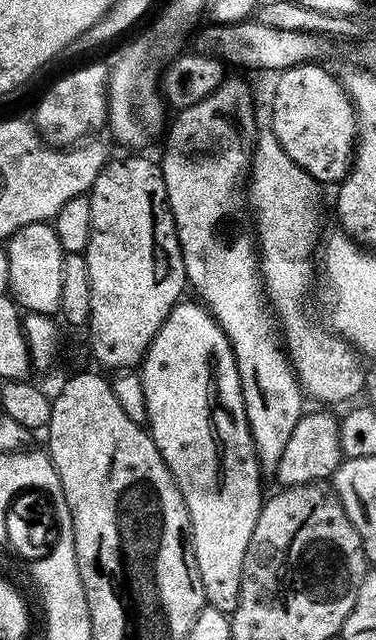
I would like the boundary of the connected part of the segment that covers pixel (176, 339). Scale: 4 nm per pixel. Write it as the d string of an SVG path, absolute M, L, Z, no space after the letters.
M175 306L170 311L140 361L140 375L146 403L145 423L150 437L156 442L164 462L174 475L190 515L188 535L194 544L194 557L204 582L206 603L230 614L238 605L244 558L248 542L256 530L264 495L258 482L260 465L246 417L238 359L234 357L230 339L221 324L205 307L202 308L185 312L182 306Z

